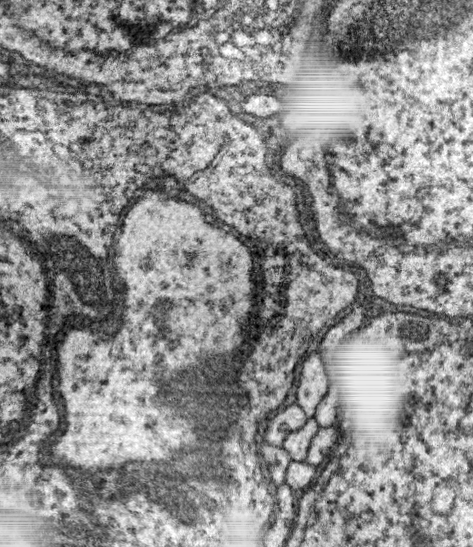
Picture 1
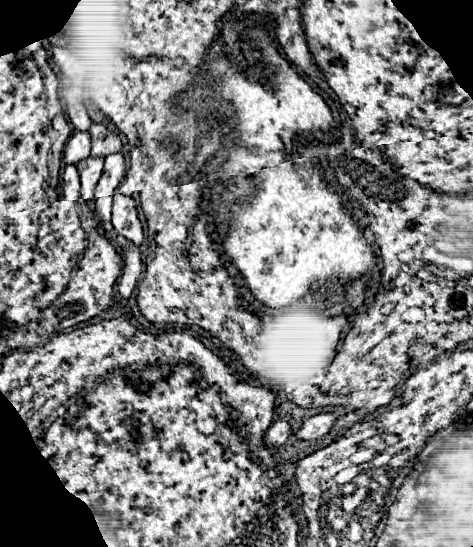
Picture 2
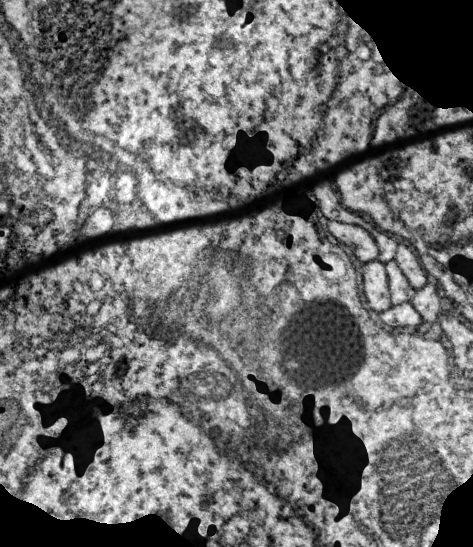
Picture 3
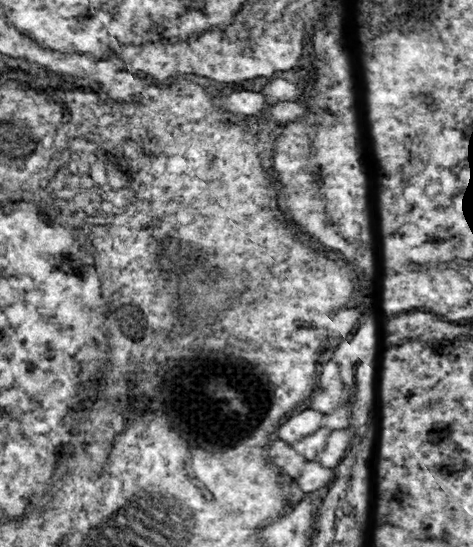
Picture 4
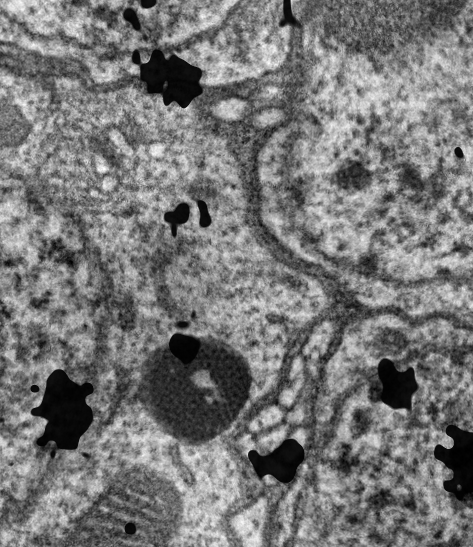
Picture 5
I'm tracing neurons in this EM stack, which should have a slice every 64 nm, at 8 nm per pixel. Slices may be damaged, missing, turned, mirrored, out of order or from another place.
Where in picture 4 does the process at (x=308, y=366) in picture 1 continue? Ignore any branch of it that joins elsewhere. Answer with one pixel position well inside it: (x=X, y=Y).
(x=330, y=390)

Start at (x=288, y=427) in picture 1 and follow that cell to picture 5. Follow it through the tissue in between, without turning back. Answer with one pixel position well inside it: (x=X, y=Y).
(x=269, y=415)

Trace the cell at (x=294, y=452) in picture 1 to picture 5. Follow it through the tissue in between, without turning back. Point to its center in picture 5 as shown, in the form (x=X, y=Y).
(x=268, y=442)

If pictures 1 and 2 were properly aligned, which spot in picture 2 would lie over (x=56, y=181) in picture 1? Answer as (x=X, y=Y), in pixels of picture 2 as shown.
(x=451, y=242)

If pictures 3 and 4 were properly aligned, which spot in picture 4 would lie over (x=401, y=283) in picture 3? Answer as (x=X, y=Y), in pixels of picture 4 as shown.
(x=320, y=446)

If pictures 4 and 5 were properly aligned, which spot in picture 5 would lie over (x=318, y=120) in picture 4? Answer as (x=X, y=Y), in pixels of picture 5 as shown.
(x=302, y=128)

